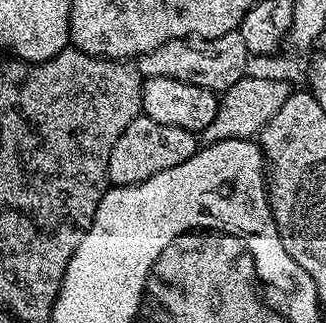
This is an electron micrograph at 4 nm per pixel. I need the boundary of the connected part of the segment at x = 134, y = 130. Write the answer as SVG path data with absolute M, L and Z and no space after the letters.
M140 114L117 137L117 145L113 145L113 153L109 153L107 166L108 184L117 187L128 187L134 183L145 181L165 169L173 169L173 165L181 165L181 161L189 161L197 150L197 135L194 131L177 129L173 125L161 125L149 116Z

